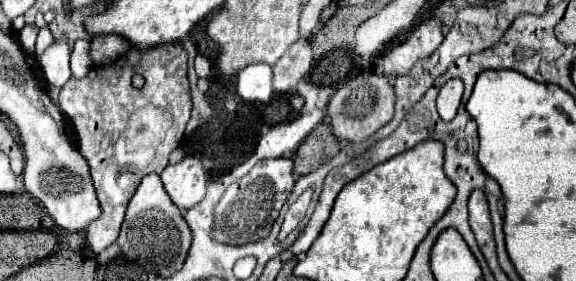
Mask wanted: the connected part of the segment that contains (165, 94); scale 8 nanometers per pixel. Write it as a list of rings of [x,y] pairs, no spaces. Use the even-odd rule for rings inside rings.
[[[182,43],[160,45],[146,53],[138,53],[132,49],[112,63],[92,67],[92,71],[84,79],[72,77],[60,89],[58,103],[60,103],[60,109],[64,111],[64,115],[68,115],[76,127],[78,149],[90,165],[92,183],[94,183],[94,189],[96,189],[96,195],[100,201],[102,215],[100,215],[100,219],[92,221],[86,229],[88,249],[94,255],[100,255],[104,249],[108,249],[116,241],[120,225],[124,221],[126,205],[128,205],[130,197],[134,195],[140,179],[148,173],[162,173],[164,167],[168,165],[170,153],[180,145],[180,141],[184,137],[184,129],[186,129],[186,123],[188,123],[190,111],[192,111],[190,83],[188,83],[188,53],[182,47]],[[134,73],[140,73],[146,79],[142,89],[132,87]]]

